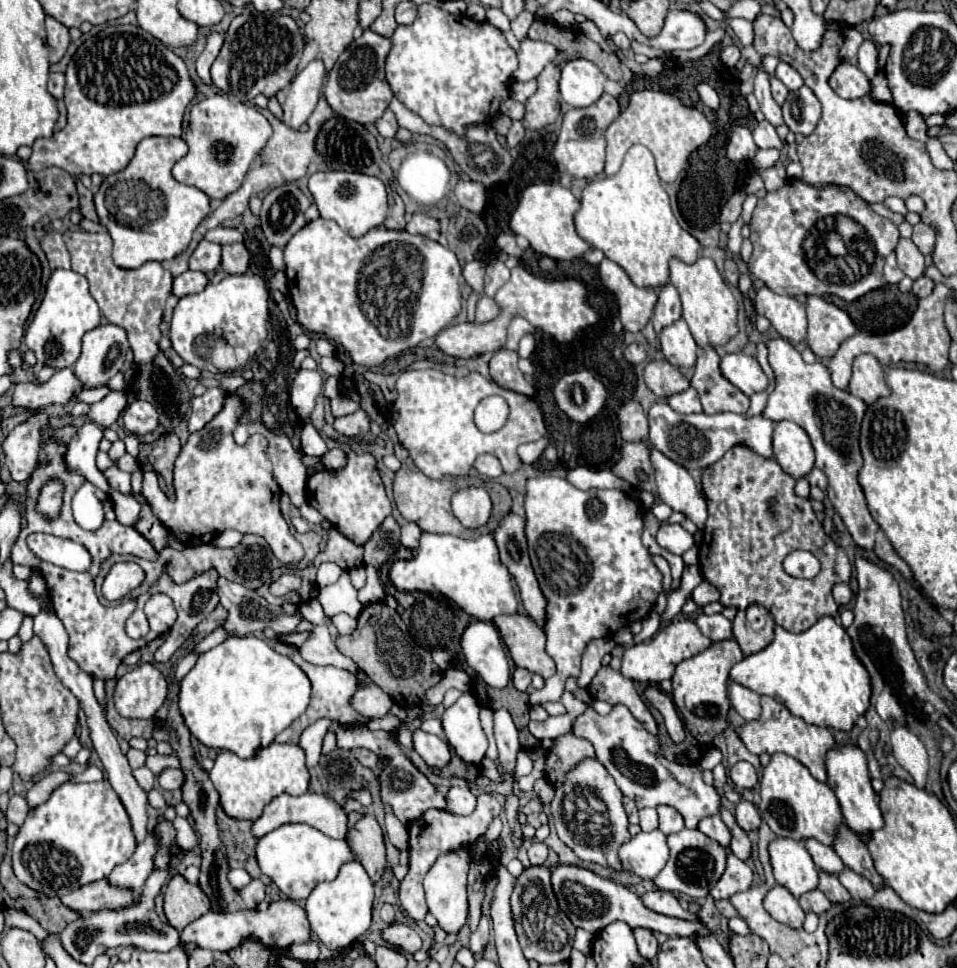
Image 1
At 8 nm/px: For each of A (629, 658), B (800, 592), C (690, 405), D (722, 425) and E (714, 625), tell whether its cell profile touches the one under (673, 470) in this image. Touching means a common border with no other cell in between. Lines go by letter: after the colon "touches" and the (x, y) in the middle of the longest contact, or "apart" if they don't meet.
A: apart
B: touches (706, 512)
C: apart
D: touches (671, 459)
E: apart

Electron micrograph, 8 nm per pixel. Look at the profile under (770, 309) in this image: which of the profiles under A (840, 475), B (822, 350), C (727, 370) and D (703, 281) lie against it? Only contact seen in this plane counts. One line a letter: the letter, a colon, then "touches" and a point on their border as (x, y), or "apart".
A: touches (787, 340)
B: touches (806, 321)
C: apart
D: apart

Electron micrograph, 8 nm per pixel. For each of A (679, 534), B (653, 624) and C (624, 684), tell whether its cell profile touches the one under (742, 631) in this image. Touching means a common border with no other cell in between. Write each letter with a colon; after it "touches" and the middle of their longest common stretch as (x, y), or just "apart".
A: apart
B: apart
C: apart

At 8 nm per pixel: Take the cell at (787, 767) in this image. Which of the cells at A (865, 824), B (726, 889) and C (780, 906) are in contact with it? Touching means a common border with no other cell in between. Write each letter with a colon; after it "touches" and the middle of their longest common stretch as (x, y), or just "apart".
A: touches (837, 800)
B: apart
C: apart

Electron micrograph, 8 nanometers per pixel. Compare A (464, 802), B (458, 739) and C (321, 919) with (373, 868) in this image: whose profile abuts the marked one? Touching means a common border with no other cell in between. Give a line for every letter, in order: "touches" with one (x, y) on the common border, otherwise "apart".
A: apart
B: apart
C: touches (364, 869)

